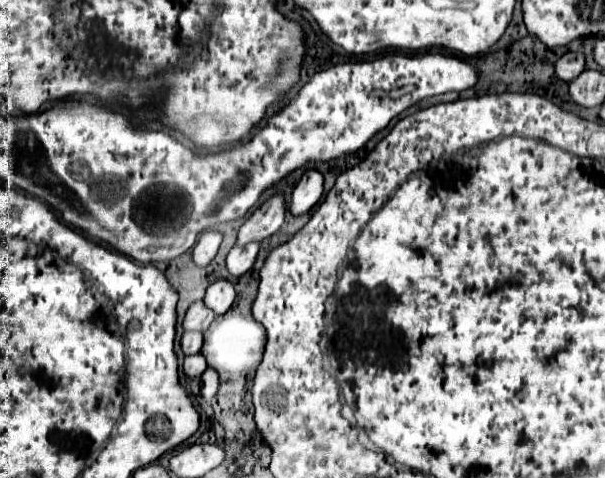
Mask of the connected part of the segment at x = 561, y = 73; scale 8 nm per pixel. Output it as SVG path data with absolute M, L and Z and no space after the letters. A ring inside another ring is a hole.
M565 53L555 63L555 75L561 81L573 81L575 75L579 75L585 69L585 57L583 53Z

